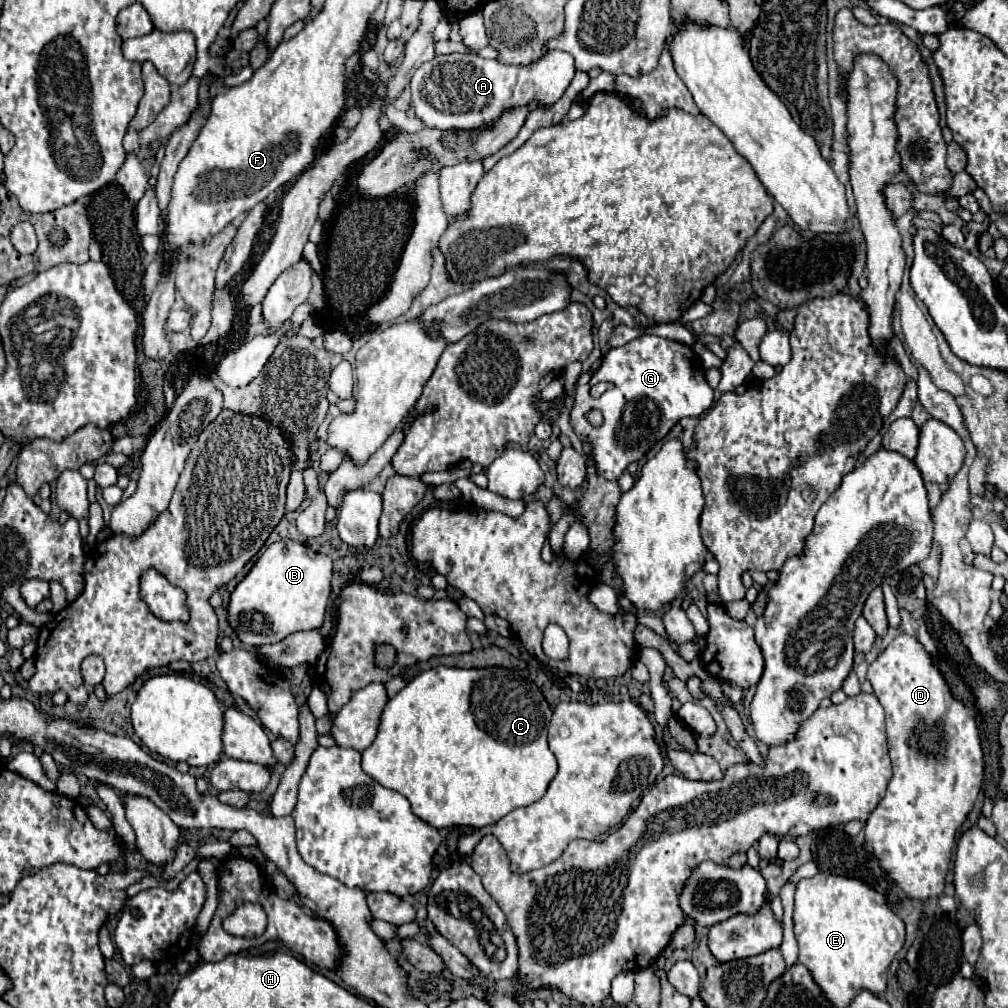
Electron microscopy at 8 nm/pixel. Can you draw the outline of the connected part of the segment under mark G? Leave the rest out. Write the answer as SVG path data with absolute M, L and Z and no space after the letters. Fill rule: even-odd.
M640 336L636 340L626 342L624 346L612 348L604 360L602 366L594 372L592 380L612 380L614 388L606 390L600 398L592 398L590 396L590 386L592 384L578 384L576 392L574 392L574 408L570 414L570 424L572 430L576 432L576 436L582 442L588 442L592 446L592 462L596 466L596 472L600 476L604 476L606 480L618 480L622 476L622 472L632 464L638 462L658 440L662 440L672 428L674 424L684 418L684 416L702 416L710 404L712 404L712 388L708 386L706 378L704 378L704 366L700 362L700 358L694 354L694 350L690 346L684 346L680 342L668 340L668 338L660 338L660 336ZM590 408L600 408L604 410L604 424L594 428L588 420L586 420L586 412Z

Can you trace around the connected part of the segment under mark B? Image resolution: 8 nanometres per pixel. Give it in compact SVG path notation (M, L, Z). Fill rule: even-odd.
M294 540L270 544L230 594L228 624L246 646L274 644L300 630L322 626L330 596L332 560Z

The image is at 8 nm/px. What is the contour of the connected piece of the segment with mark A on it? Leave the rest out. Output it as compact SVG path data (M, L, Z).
M550 50L536 64L504 66L498 60L486 60L476 54L448 54L424 62L412 76L412 108L426 124L440 130L474 128L494 122L510 106L550 106L574 78L574 58L564 50Z

